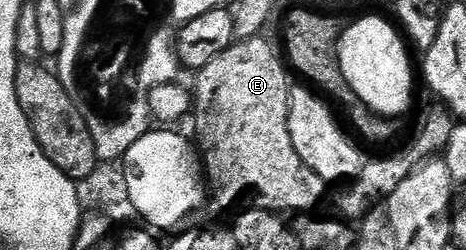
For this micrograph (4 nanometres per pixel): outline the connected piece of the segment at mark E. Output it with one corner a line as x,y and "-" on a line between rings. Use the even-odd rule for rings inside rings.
266,37
244,39
224,49
220,57
212,57
208,65
197,68
195,75
198,76
192,86
193,138
200,152
209,198
213,202
215,199
222,207
275,213
310,213
315,210
313,207
321,205
328,191
326,182
312,169
308,169
308,165
304,165
300,153
296,153
296,145
292,145
292,133
288,129
291,72
283,56
279,52
278,55

